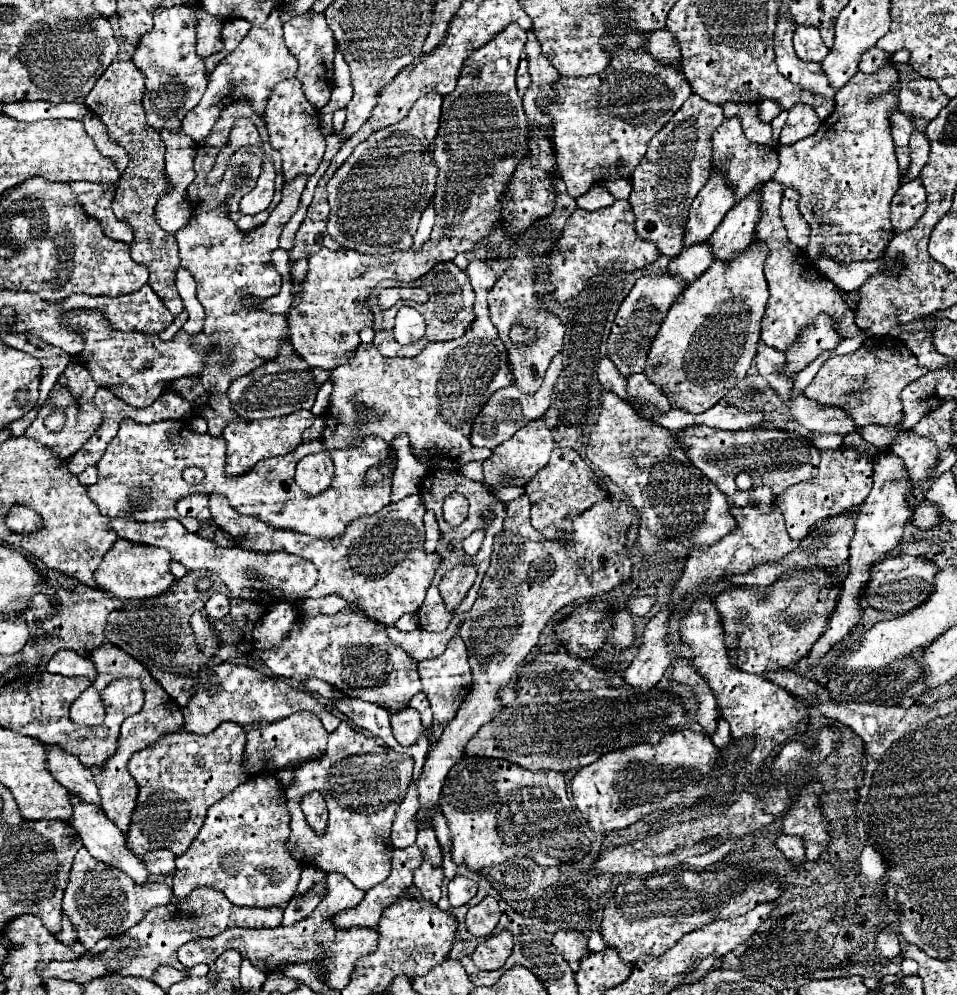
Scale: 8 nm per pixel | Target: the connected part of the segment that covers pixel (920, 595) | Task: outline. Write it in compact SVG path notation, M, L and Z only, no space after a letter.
M899 554L899 556L887 556L885 560L881 560L879 564L873 566L871 570L871 580L865 588L865 596L861 606L863 608L877 608L877 610L891 610L891 612L909 612L913 608L917 608L919 604L927 602L927 596L931 596L933 592L933 578L939 572L939 568L935 566L935 562L923 558L923 556L907 556L907 554Z

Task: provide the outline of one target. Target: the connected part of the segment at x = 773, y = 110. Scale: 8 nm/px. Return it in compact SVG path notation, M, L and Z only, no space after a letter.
M763 100L759 102L759 118L763 122L771 122L775 116L779 116L779 106L773 102L773 100Z

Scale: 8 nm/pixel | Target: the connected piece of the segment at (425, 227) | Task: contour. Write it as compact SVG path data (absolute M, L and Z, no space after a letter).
M427 208L421 216L421 222L419 222L419 228L417 228L417 234L415 234L415 244L413 244L415 248L423 246L429 240L431 230L433 230L433 222L435 222L435 212L433 212L433 208Z

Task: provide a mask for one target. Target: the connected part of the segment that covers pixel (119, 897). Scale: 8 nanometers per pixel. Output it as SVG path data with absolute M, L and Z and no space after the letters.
M81 848L75 856L71 878L65 888L63 914L67 914L73 926L77 928L79 942L87 950L91 950L97 944L97 940L115 938L127 932L131 926L141 922L151 908L169 904L171 896L173 890L167 884L159 884L159 882L135 884L125 872L119 872L117 868L95 860L87 852L87 848Z

